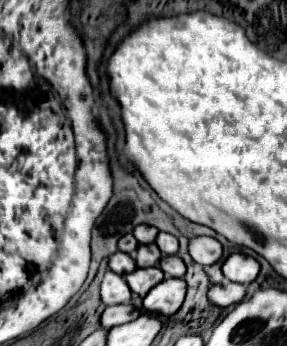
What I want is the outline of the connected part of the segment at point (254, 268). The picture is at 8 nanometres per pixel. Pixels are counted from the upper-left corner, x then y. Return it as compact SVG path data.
M236 252L236 254L230 254L226 258L226 262L222 264L222 272L232 282L250 284L258 276L260 264L252 256L246 256L246 254Z

